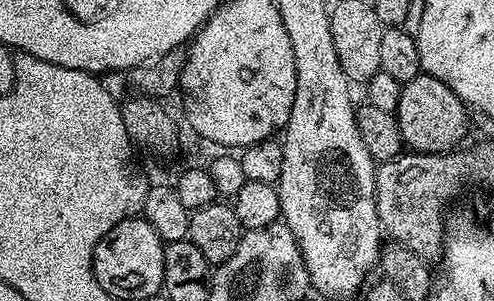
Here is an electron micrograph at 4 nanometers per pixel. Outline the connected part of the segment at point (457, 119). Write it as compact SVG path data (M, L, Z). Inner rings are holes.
M422 72L413 80L402 83L402 88L401 100L397 104L394 116L399 121L399 134L403 138L404 147L408 151L420 154L442 154L454 151L460 145L458 142L467 134L469 110L462 100L455 95L453 88L441 84L441 80Z

